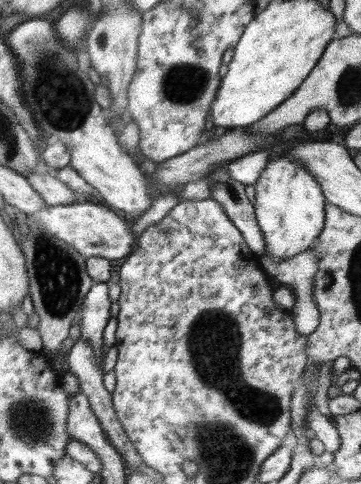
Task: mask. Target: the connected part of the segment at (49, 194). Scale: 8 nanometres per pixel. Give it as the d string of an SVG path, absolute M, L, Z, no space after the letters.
M33 170L26 175L32 187L42 196L48 206L72 205L78 202L78 195L57 177Z

